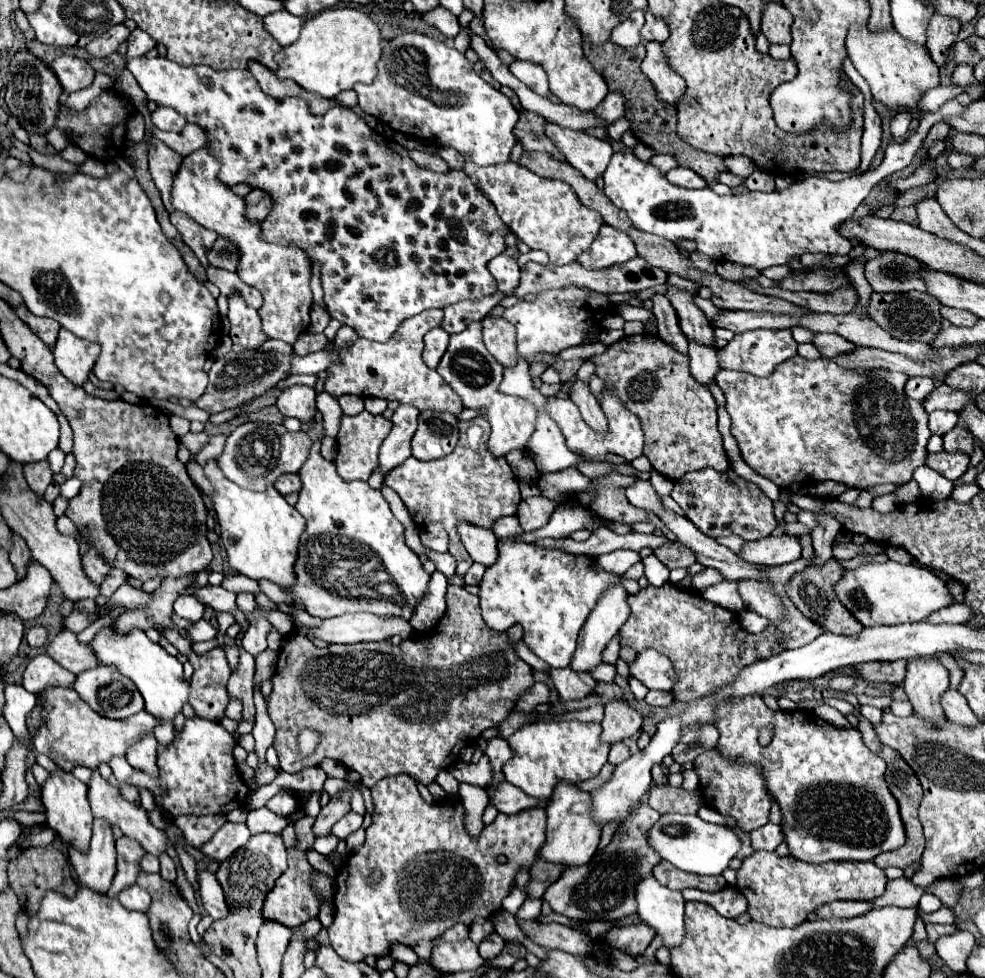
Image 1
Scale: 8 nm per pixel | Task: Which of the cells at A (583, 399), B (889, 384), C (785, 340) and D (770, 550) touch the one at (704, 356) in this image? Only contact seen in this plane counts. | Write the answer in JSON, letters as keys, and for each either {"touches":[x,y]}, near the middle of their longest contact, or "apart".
{"A":"apart","B":{"touches":[715,376]},"C":{"touches":[717,359]},"D":"apart"}

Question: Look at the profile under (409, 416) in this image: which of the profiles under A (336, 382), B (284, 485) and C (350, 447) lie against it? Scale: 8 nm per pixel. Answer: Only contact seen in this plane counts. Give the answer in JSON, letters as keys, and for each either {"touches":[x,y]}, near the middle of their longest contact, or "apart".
{"A":{"touches":[411,406]},"B":"apart","C":{"touches":[382,442]}}

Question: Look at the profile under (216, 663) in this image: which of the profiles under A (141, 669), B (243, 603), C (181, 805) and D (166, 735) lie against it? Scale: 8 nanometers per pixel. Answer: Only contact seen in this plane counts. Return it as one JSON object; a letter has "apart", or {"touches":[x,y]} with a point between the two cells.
{"A":{"touches":[189,691]},"B":"apart","C":{"touches":[206,718]},"D":"apart"}

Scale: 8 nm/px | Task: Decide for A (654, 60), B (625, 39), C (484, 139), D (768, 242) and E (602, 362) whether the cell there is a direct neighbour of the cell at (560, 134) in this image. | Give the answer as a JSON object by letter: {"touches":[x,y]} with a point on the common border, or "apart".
{"A":"apart","B":"apart","C":"apart","D":{"touches":[608,163]},"E":"apart"}

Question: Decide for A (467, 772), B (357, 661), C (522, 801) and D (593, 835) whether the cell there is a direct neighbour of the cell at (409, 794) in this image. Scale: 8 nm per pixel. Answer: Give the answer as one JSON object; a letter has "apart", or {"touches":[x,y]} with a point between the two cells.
{"A":"apart","B":{"touches":[395,775]},"C":{"touches":[518,812]},"D":{"touches":[545,832]}}

